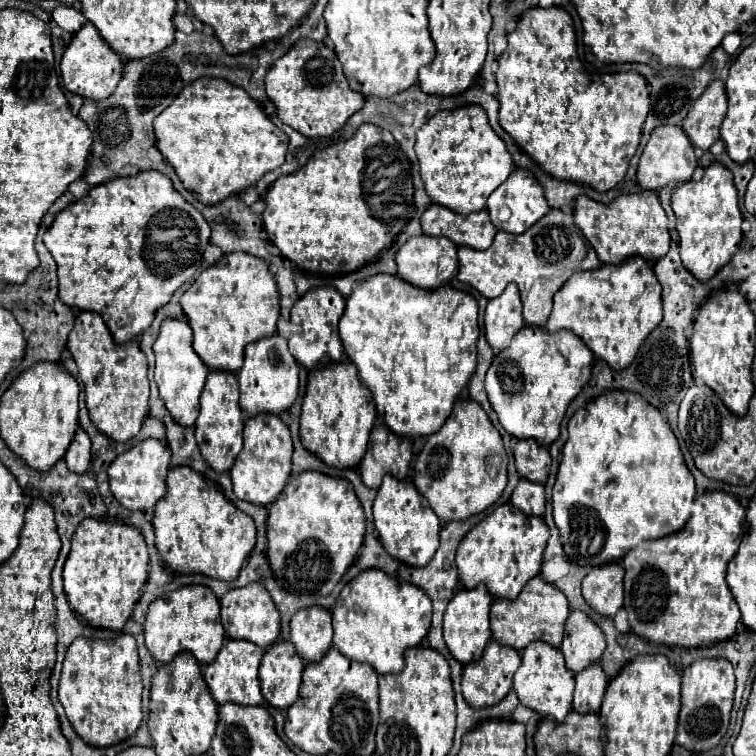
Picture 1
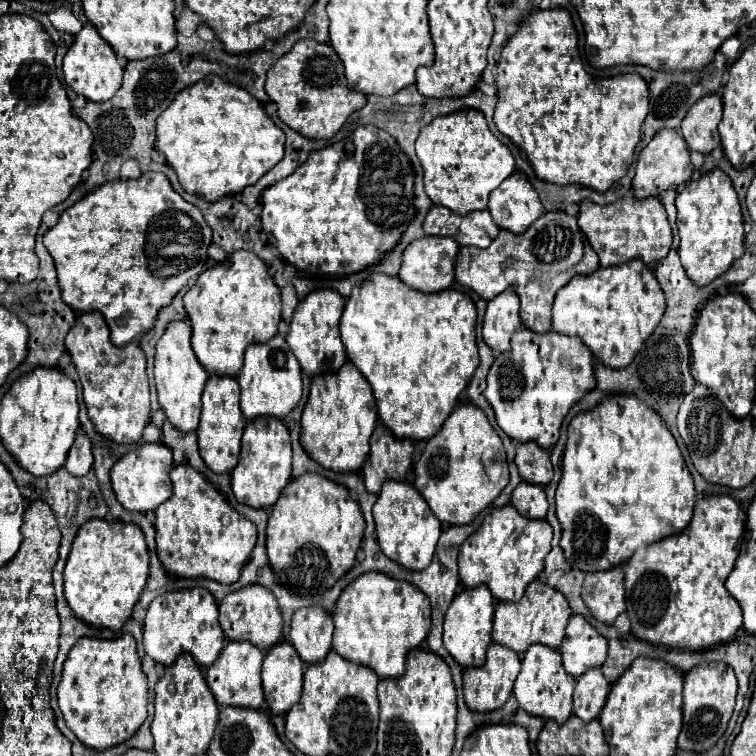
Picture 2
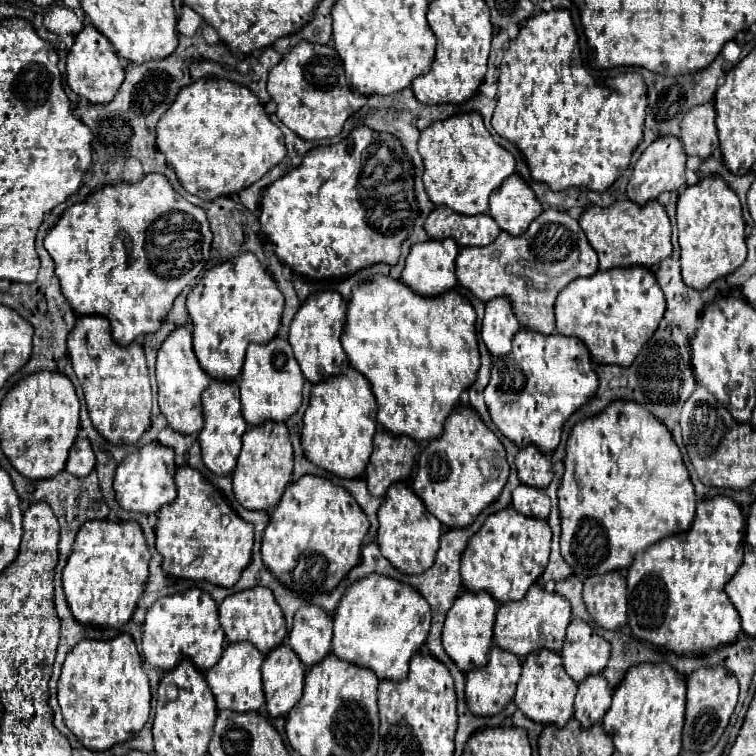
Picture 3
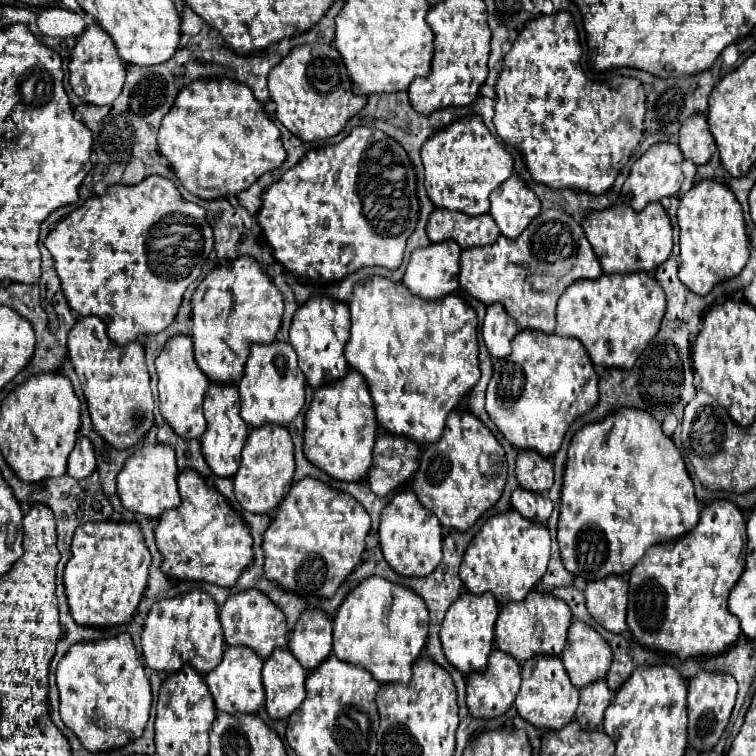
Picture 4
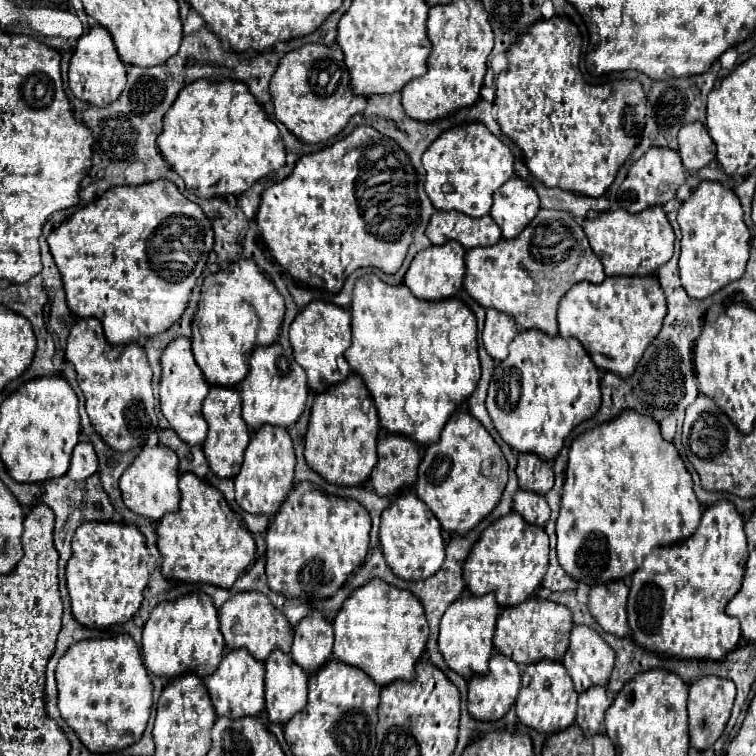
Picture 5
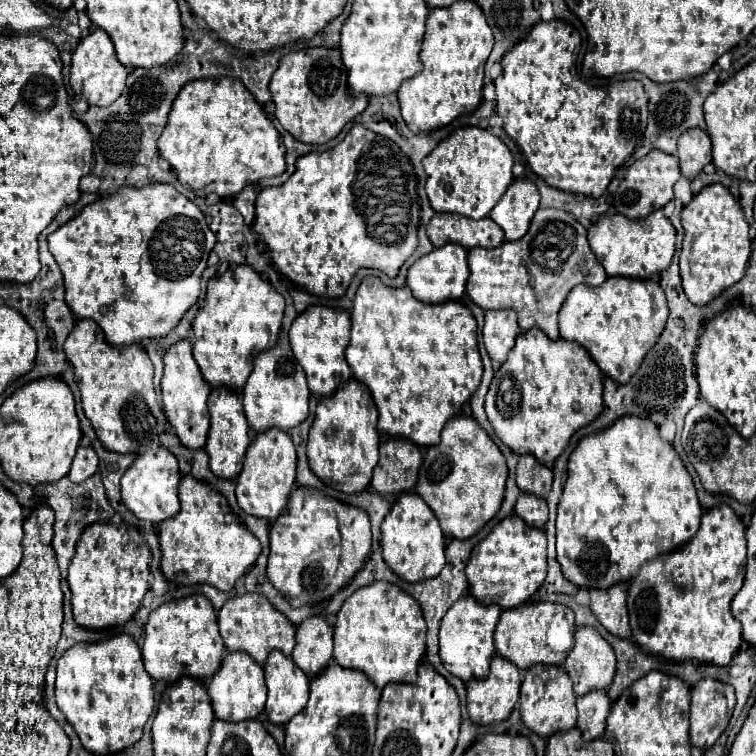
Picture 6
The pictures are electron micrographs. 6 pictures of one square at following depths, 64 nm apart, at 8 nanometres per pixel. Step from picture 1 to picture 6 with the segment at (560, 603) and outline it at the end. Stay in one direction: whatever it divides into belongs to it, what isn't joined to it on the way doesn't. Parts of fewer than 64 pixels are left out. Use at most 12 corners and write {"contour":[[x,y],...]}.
{"contour":[[534,602],[504,610],[494,632],[496,654],[524,670],[562,666],[566,652],[546,642],[558,612]]}

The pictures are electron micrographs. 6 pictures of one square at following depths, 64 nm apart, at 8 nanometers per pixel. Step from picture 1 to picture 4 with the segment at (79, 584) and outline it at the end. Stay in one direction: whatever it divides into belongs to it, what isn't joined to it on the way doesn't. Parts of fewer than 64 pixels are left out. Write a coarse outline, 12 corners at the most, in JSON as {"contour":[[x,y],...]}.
{"contour":[[88,522],[64,570],[84,626],[128,624],[148,580],[136,522]]}

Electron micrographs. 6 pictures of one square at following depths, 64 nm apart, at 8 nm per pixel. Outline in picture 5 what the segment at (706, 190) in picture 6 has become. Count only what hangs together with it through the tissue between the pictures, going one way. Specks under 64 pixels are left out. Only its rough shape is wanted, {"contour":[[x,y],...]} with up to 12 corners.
{"contour":[[702,182],[678,210],[680,280],[702,300],[744,274],[736,194]]}

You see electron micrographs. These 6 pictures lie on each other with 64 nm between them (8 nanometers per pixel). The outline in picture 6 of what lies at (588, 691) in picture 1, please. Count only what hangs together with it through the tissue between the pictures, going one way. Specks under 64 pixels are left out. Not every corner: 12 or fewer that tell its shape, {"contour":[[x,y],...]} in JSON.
{"contour":[[606,690],[578,698],[578,730],[584,740],[604,734],[612,700]]}

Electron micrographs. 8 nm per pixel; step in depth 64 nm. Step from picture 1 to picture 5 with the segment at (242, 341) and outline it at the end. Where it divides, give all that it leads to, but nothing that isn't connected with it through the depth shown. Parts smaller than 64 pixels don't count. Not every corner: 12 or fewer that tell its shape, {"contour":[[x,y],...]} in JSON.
{"contour":[[252,258],[206,276],[192,352],[236,386],[274,344],[284,298]]}

